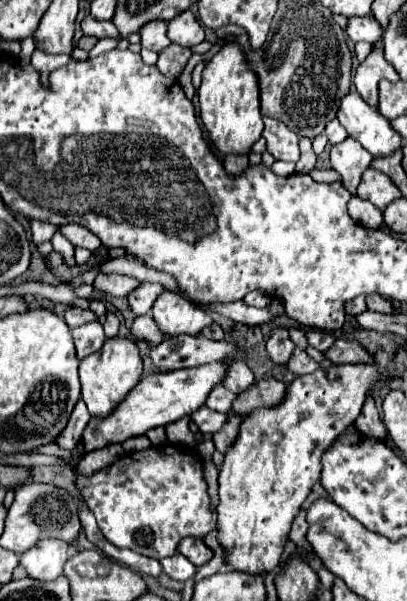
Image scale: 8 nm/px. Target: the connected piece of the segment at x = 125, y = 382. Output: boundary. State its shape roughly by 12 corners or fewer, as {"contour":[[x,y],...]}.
{"contour":[[107,339],[79,365],[81,395],[107,417],[137,385],[137,343]]}

